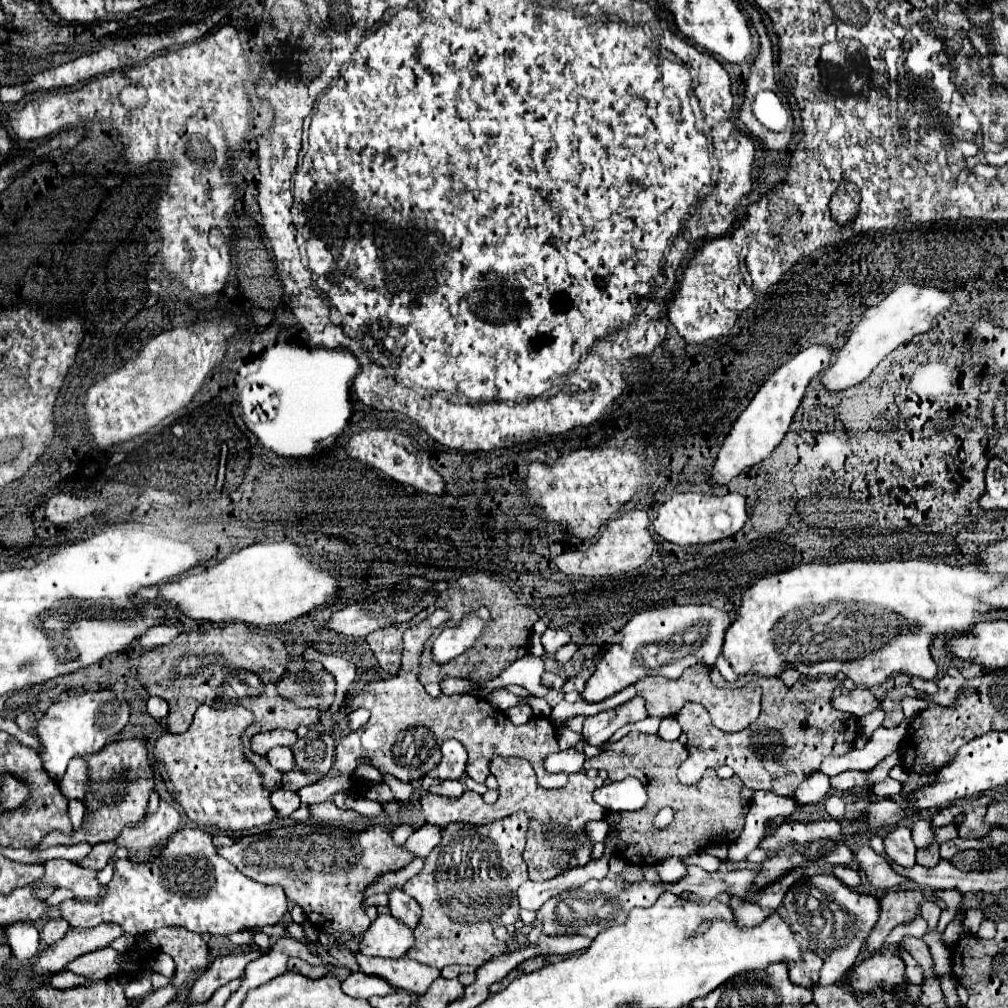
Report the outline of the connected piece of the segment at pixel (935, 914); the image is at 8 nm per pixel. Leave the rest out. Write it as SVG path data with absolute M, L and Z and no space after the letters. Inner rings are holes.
M923 902L923 904L921 904L921 916L927 920L929 930L933 930L933 928L937 926L939 914L941 914L941 908L939 908L935 902Z

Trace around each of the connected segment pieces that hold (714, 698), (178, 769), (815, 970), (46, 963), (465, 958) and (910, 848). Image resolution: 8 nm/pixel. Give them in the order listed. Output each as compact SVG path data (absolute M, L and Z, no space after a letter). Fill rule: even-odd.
M691 666L677 680L661 676L645 677L634 684L638 696L644 698L649 716L675 716L677 710L687 702L699 702L711 714L711 720L723 732L739 732L753 724L761 712L761 688L715 688L709 678L709 668Z
M199 706L187 732L169 734L165 730L153 742L155 766L167 790L195 824L241 832L267 826L279 818L279 812L271 806L271 790L261 782L261 772L243 754L241 736L253 720L253 712L243 706L227 710Z
M803 950L803 964L789 962L789 978L795 984L813 990L817 986L817 982L819 982L821 966L823 966L823 960L815 952Z
M99 924L97 928L69 928L67 934L53 946L45 948L35 962L35 974L53 974L65 968L67 962L111 946L115 938L123 936L119 924Z
M517 812L491 824L451 822L447 826L441 826L441 844L435 846L425 858L423 870L403 886L403 892L413 896L423 908L423 916L415 928L417 942L411 952L407 952L409 958L413 956L413 960L439 970L449 964L469 964L473 968L479 968L505 950L505 942L499 942L493 936L493 930L497 926L509 926L519 920L515 890L527 880L527 864L521 858L521 852L525 848L527 822L529 816L525 812Z
M905 826L893 828L885 838L885 854L903 868L915 866L915 844L911 840L911 830Z

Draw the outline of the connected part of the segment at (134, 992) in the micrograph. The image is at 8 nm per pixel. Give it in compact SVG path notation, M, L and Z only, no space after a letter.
M135 978L135 980L131 980L131 984L127 984L125 996L127 998L143 998L149 990L151 990L149 978Z

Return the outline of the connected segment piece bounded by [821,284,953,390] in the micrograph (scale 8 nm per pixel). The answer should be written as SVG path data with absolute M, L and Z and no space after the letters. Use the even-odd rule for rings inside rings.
M901 284L893 288L885 300L881 300L877 306L871 306L863 320L853 328L851 336L847 338L843 350L839 352L839 358L835 364L831 364L823 376L821 382L827 390L845 390L849 386L861 384L873 368L897 346L911 340L917 334L927 332L931 326L937 324L937 314L943 314L953 306L953 292L947 288L937 286L919 286L919 284Z

